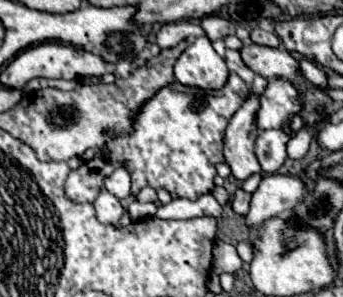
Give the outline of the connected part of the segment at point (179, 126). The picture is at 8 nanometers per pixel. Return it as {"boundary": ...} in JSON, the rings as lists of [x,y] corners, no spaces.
{"boundary":[[[235,72],[229,74],[227,84],[215,94],[197,88],[189,88],[189,92],[161,88],[135,118],[135,132],[107,142],[107,160],[105,156],[99,156],[93,162],[83,162],[79,170],[71,170],[65,184],[67,196],[77,202],[93,202],[103,186],[103,178],[121,164],[131,172],[133,194],[137,194],[143,186],[151,186],[155,190],[165,188],[173,198],[189,200],[209,194],[215,188],[215,164],[223,162],[225,126],[245,102],[247,94],[247,84]]]}

